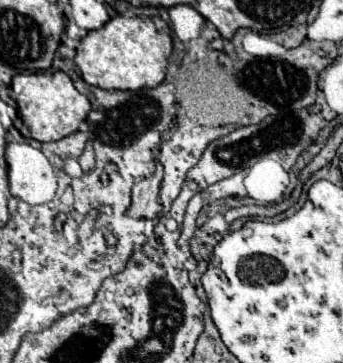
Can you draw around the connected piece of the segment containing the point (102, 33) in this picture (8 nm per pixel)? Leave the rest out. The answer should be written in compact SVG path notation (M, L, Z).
M114 16L108 20L108 24L104 24L104 28L92 30L80 40L74 60L86 84L104 90L140 90L162 84L170 52L172 36L162 18Z

